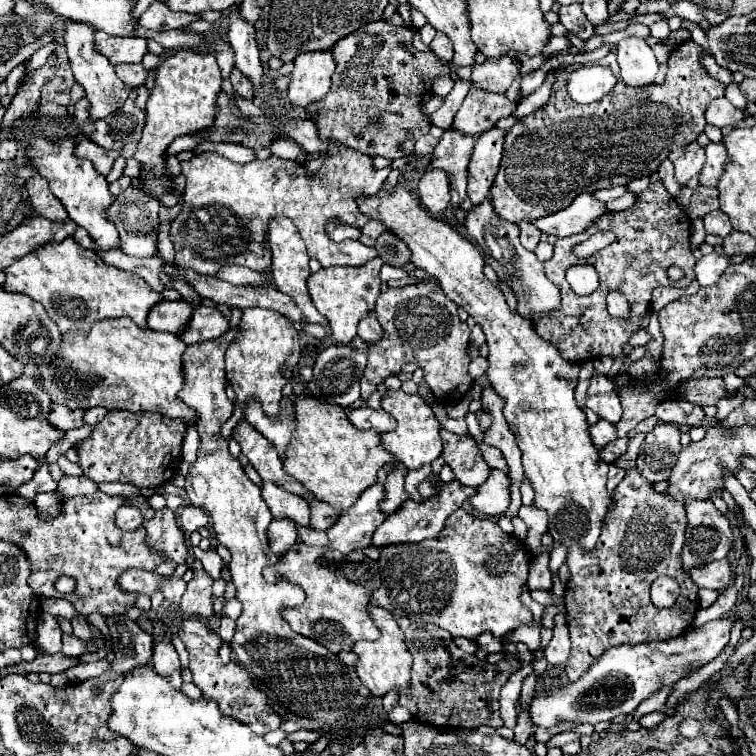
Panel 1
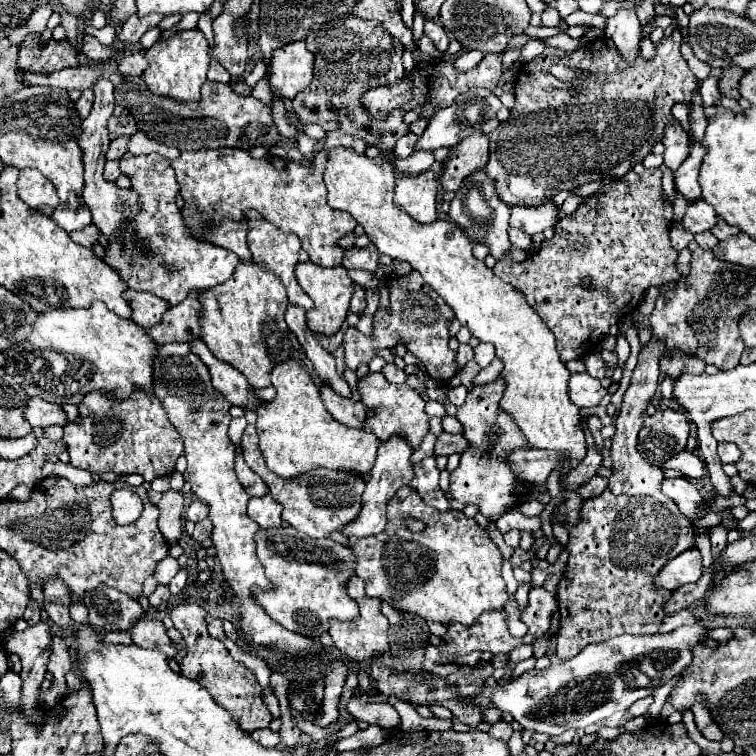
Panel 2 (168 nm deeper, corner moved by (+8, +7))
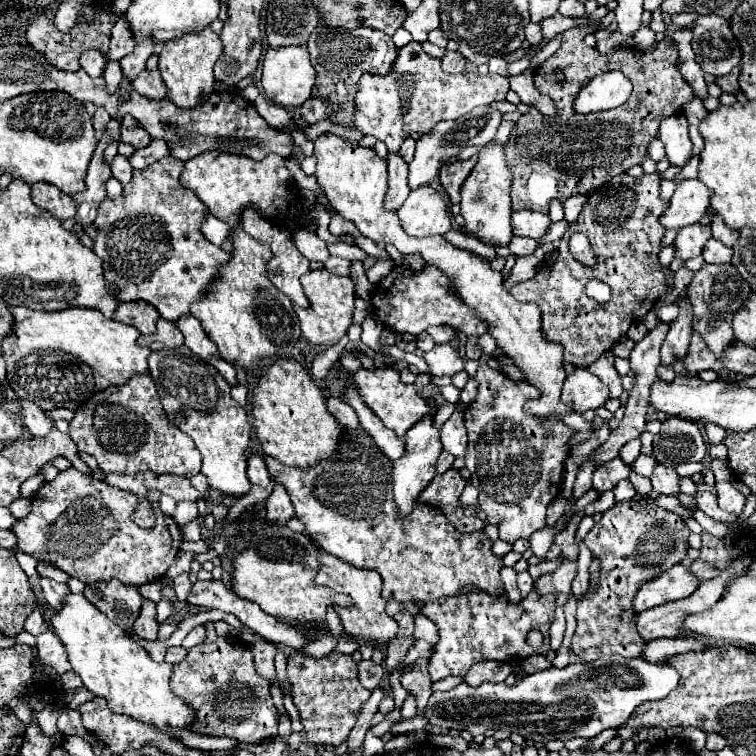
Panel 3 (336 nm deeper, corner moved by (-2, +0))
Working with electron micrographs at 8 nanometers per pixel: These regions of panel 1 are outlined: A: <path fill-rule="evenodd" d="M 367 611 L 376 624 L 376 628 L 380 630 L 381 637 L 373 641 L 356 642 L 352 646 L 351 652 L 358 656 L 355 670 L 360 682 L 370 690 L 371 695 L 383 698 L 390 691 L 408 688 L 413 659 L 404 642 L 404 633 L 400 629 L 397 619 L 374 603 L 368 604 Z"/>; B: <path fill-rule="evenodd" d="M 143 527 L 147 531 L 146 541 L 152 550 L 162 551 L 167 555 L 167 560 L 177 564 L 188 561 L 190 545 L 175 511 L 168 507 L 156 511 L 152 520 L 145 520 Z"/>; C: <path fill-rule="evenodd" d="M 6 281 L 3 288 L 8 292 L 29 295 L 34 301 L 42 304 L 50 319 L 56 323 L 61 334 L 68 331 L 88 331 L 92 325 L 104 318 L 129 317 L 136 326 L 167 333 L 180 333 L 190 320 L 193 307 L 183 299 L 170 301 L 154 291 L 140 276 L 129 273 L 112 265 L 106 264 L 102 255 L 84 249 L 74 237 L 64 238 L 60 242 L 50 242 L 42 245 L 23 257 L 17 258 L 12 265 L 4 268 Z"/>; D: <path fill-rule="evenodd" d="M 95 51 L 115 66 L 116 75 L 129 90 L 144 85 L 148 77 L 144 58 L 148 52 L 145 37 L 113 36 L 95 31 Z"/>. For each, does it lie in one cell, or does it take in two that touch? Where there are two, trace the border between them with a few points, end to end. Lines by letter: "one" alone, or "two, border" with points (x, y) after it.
A: one
B: one
C: two, border (162, 297), (147, 313), (147, 327)
D: two, border (143, 62), (119, 62), (115, 66)

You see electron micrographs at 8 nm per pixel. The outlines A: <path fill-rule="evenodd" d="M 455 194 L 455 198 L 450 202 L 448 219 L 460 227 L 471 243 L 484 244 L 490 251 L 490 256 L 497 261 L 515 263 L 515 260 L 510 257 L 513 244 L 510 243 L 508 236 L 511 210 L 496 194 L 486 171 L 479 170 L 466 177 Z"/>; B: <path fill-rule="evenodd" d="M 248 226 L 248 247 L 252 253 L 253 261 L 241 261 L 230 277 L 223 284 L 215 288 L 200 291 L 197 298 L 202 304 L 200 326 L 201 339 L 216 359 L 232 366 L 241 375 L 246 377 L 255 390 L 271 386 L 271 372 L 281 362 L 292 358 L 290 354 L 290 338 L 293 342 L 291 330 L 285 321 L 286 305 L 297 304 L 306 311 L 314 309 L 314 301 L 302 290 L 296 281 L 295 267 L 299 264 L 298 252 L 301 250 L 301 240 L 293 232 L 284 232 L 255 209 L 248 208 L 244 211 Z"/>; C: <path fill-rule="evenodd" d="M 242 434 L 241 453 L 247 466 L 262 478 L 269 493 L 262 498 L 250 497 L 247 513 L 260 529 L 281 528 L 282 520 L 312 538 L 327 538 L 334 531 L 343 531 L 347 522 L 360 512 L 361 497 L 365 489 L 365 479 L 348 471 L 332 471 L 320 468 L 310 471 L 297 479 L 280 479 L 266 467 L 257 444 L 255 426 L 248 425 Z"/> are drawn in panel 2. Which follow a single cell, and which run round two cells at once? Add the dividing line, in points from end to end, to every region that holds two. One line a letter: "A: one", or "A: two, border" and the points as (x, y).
A: one
B: two, border (252, 261), (266, 268), (277, 277), (283, 286), (289, 302)
C: two, border (268, 493), (282, 508), (280, 514), (282, 519)

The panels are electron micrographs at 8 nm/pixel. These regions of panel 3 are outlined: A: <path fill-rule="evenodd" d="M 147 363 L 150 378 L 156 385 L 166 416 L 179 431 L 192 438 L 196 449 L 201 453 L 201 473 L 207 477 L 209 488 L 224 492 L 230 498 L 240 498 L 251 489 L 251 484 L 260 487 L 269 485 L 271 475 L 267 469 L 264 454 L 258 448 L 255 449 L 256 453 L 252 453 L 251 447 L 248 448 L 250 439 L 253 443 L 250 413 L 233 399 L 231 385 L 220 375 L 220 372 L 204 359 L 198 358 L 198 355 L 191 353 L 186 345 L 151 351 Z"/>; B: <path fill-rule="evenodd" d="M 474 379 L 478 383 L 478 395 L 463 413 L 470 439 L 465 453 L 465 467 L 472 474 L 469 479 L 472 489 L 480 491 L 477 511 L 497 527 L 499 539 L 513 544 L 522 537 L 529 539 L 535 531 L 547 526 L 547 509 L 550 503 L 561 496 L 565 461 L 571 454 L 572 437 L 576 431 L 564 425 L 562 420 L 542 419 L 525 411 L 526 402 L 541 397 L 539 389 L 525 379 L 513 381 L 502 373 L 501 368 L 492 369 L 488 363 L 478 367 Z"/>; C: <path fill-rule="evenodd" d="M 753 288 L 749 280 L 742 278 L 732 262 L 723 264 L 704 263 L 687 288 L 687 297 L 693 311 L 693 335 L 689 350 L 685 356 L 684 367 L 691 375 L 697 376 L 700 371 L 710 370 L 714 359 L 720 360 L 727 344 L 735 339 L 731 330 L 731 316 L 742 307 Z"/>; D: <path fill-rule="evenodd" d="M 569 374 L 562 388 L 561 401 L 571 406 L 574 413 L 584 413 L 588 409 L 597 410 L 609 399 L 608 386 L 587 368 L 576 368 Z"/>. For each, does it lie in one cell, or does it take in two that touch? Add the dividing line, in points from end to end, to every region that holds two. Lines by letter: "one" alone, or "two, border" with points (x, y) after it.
A: two, border (250, 450), (246, 454), (246, 475), (250, 484)
B: one
C: two, border (693, 332), (695, 331), (704, 340), (709, 350), (717, 358)
D: one

